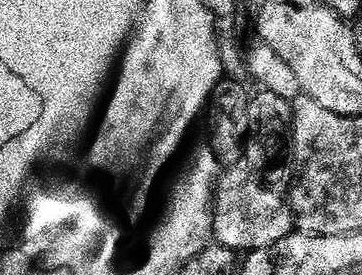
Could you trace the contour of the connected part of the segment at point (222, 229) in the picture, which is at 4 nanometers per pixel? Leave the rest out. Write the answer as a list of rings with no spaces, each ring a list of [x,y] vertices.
[[[236,164],[227,167],[220,175],[213,189],[213,239],[221,246],[228,247],[235,252],[249,252],[258,247],[267,247],[293,231],[293,214],[289,203],[278,194],[279,191],[266,186],[259,177]]]

